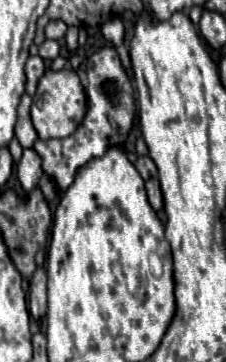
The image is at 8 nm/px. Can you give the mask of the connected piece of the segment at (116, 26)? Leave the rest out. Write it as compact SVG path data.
M109 19L109 21L105 21L101 25L101 31L103 31L103 37L115 45L115 49L117 49L123 65L127 67L128 75L132 75L129 49L123 45L123 23L121 23L121 19Z

